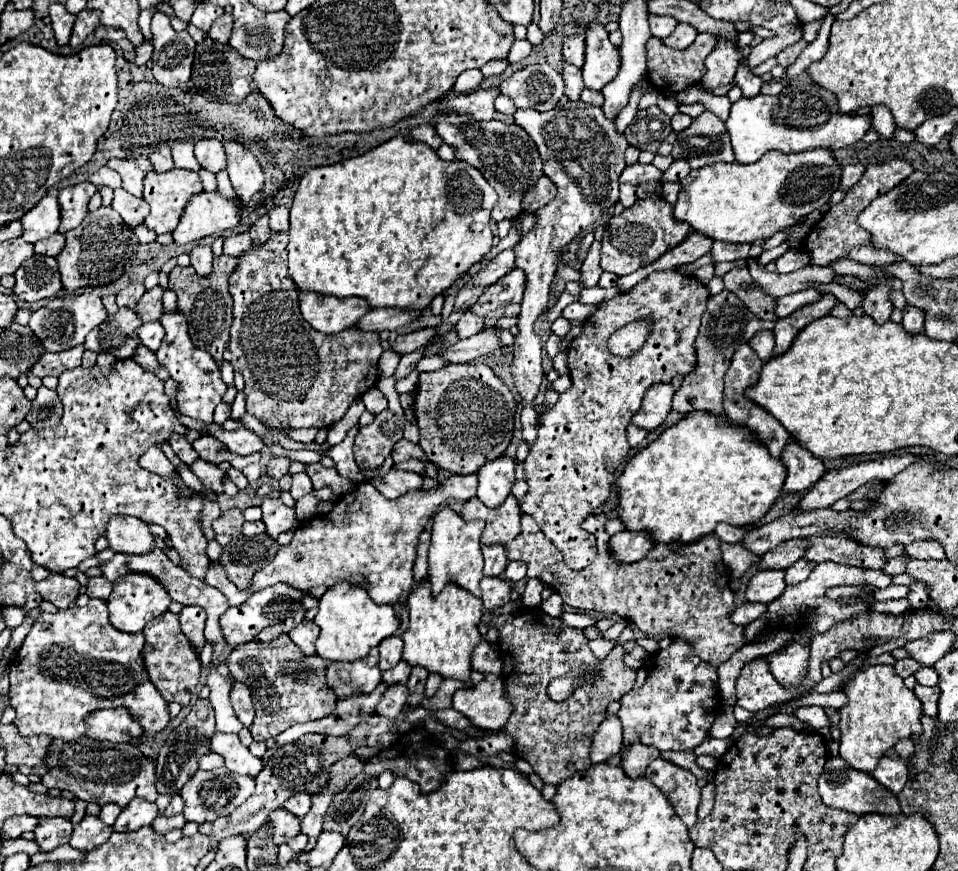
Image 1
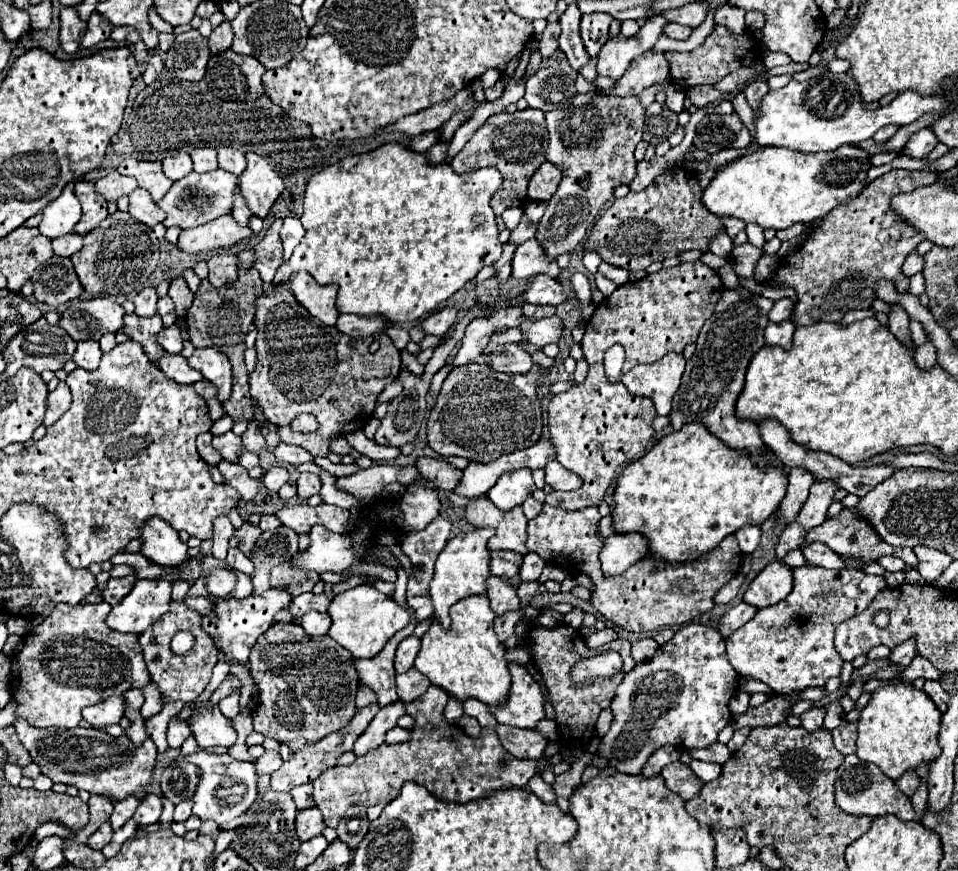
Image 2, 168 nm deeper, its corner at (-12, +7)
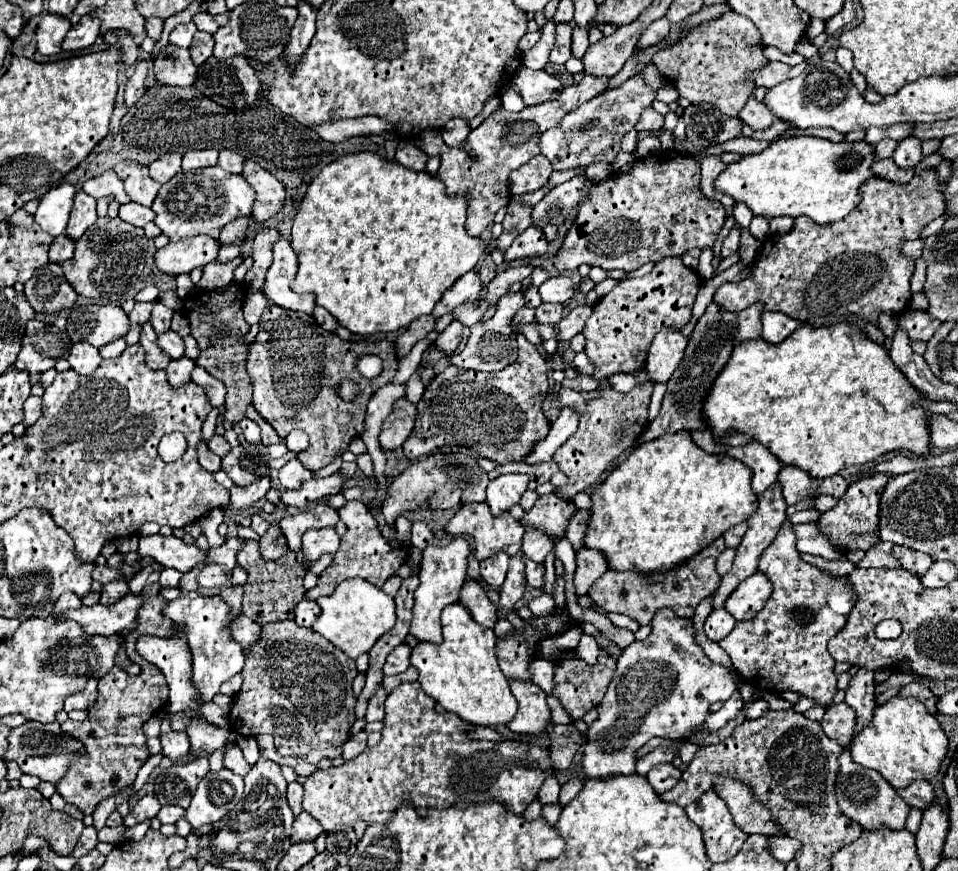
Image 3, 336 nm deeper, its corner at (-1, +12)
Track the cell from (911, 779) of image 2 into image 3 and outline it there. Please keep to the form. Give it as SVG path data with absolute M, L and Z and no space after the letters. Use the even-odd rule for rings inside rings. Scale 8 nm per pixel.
M915 780L903 790L897 790L897 794L911 806L911 808L929 808L935 802L935 790L929 782L925 780Z

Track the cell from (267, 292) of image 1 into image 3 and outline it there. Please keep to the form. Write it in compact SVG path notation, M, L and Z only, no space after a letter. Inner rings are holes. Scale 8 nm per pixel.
M267 306L263 320L261 320L261 332L257 334L255 342L249 346L249 360L247 360L247 372L253 380L253 406L257 408L257 412L277 430L279 436L287 436L293 428L301 428L309 434L309 450L297 454L299 462L315 472L323 466L327 466L329 462L333 462L333 458L337 454L347 452L347 446L353 438L359 438L365 432L365 412L367 412L367 404L371 400L371 396L385 384L389 384L395 378L399 360L395 354L395 346L389 340L377 340L377 342L345 342L341 340L337 334L323 330L321 326L317 326L317 322L313 318L303 318L305 314L297 314L297 312L289 312L289 310L281 310L279 306ZM363 354L375 354L383 360L383 372L379 378L363 378L357 372L357 360ZM343 378L353 378L359 386L361 386L361 394L353 400L353 402L343 402L337 396L337 386L339 380Z

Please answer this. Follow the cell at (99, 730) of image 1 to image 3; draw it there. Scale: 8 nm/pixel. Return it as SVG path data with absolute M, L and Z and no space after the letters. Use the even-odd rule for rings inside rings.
M89 680L89 684L81 692L75 692L73 696L67 696L65 698L65 712L89 708L97 700L97 682L99 680Z

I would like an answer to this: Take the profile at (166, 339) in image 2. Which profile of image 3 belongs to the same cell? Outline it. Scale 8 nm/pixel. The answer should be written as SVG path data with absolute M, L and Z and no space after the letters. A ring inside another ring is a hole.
M165 332L159 336L159 346L163 348L163 352L167 352L173 360L179 360L181 356L185 356L185 346L183 346L183 338L175 332Z

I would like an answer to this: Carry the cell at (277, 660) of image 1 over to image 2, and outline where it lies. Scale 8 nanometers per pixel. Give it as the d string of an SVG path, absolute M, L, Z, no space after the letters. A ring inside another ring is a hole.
M274 623L252 647L248 667L260 687L260 707L252 715L254 731L286 743L292 751L340 731L356 713L354 697L358 691L358 675L352 665L352 655L328 635L308 637L298 623Z

